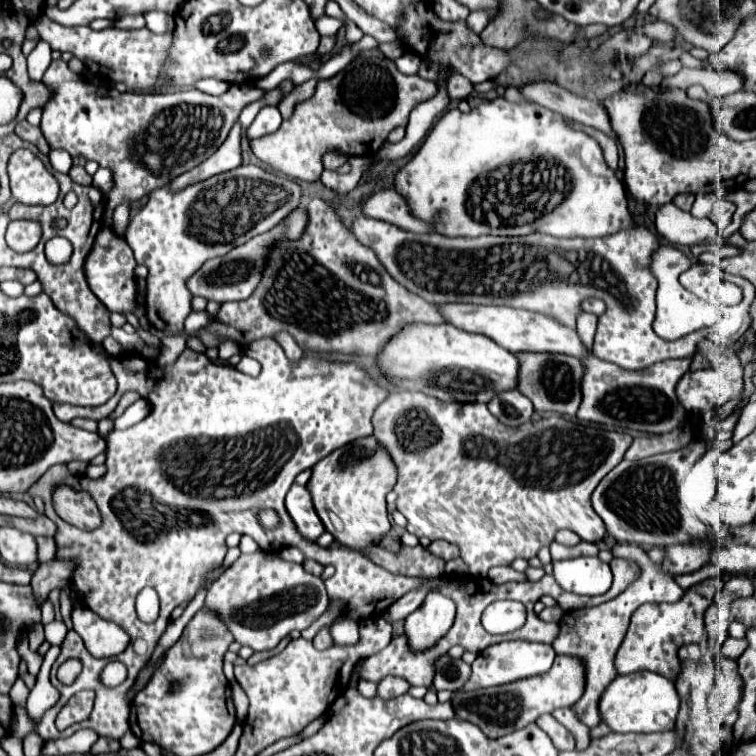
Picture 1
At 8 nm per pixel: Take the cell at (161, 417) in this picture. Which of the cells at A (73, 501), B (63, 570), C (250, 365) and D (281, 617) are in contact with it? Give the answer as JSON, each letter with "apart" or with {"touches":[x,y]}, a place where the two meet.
{"A":{"touches":[67,521]},"B":{"touches":[75,567]},"C":{"touches":[250,374]},"D":{"touches":[326,591]}}

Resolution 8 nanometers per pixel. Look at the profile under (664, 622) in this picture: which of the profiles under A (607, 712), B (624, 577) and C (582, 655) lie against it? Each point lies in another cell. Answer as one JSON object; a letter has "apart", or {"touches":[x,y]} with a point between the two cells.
{"A":{"touches":[650,671]},"B":"apart","C":{"touches":[630,620]}}

